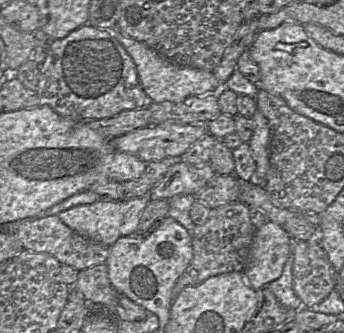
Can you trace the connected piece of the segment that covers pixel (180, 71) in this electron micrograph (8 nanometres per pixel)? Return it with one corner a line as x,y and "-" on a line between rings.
118,27
105,30
111,30
113,36
132,57
136,65
140,83
152,102
160,103
170,101
180,103
190,96
204,96
210,93
217,94
223,87
223,84
217,80
211,71
179,66
172,63
145,43
136,41
123,34

